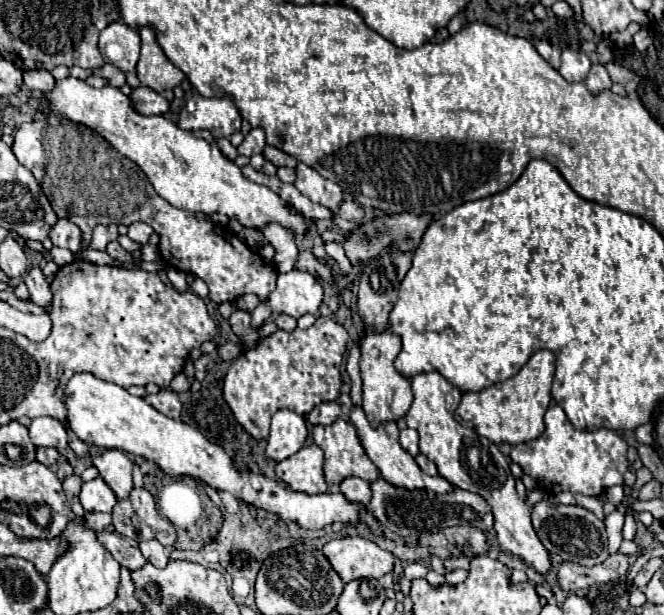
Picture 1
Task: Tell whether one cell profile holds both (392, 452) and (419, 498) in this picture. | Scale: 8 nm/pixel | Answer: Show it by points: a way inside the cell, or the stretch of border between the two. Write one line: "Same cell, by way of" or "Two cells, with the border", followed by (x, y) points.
Two cells, with the border (380, 476), (386, 479), (388, 483), (404, 487), (404, 489), (427, 489), (437, 494), (444, 494), (452, 491), (453, 488)

